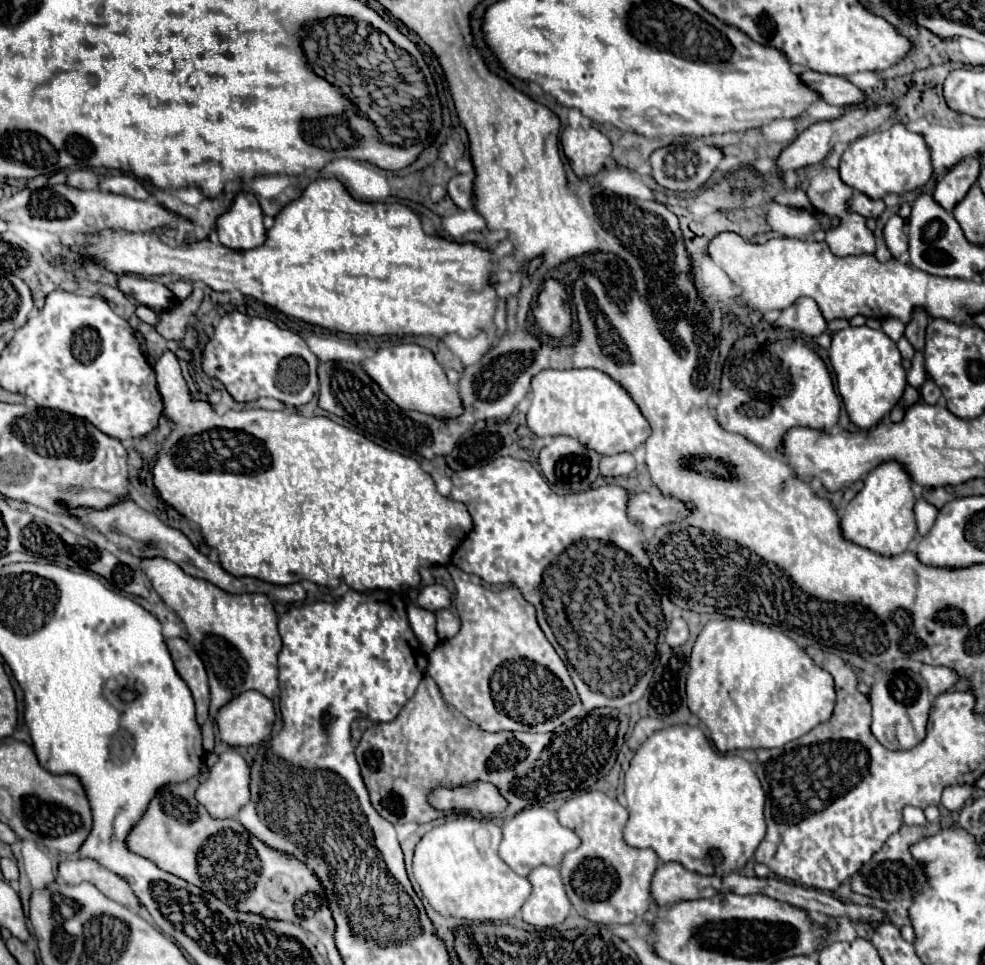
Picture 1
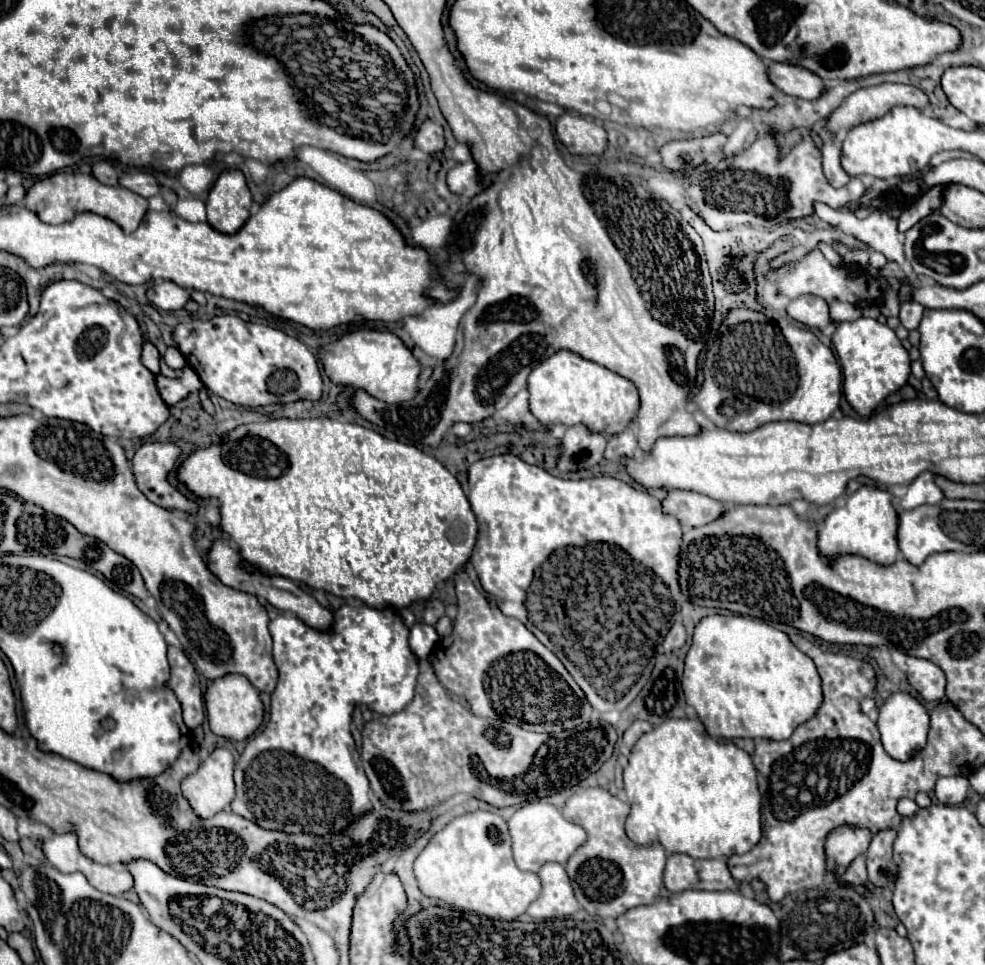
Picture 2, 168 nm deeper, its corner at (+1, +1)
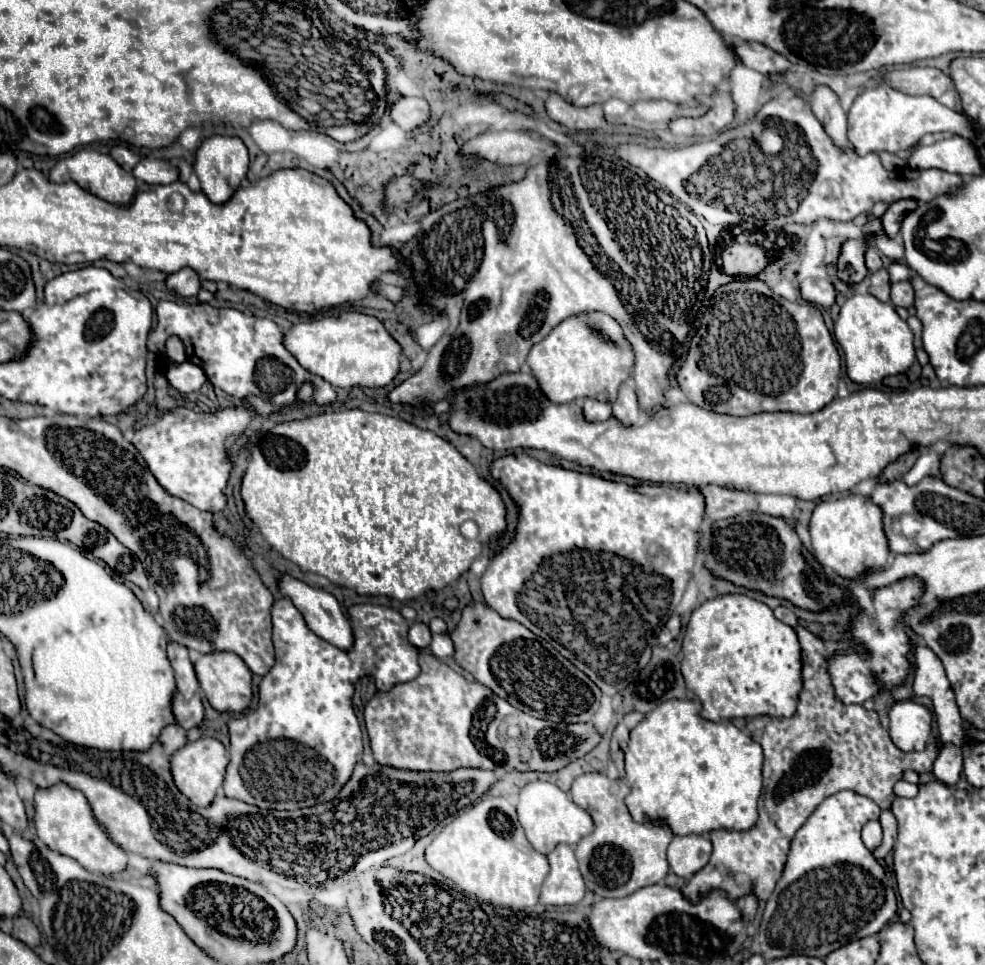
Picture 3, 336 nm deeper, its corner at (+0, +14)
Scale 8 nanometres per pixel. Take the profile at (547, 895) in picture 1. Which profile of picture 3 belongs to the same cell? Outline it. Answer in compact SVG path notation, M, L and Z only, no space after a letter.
M557 846L549 856L551 870L541 888L541 904L569 906L577 904L585 896L585 882L579 872L579 864L571 846Z

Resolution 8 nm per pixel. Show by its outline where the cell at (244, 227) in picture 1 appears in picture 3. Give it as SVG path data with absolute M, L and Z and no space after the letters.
M209 136L201 142L201 146L195 152L195 164L193 170L197 178L201 180L201 190L207 194L207 198L215 204L223 204L231 198L233 190L239 186L239 182L245 178L249 166L247 146L237 136Z

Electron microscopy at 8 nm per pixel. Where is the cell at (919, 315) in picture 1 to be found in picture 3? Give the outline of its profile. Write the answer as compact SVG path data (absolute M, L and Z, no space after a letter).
M897 282L891 284L891 304L909 308L913 304L913 286L911 282Z

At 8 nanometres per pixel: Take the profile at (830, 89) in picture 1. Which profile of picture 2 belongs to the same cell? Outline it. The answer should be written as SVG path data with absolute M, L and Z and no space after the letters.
M774 63L768 67L770 81L784 93L796 95L800 99L820 99L826 93L824 81L814 75L812 71L806 71L798 65L788 63Z

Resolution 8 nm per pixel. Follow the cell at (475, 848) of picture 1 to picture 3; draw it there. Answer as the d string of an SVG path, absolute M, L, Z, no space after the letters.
M487 792L473 804L458 810L444 820L443 830L429 844L425 852L425 860L433 870L451 878L467 896L472 896L479 902L487 902L499 908L525 910L539 902L541 884L549 872L549 862L545 854L539 854L525 838L525 832L517 820L517 812L511 800L489 796Z

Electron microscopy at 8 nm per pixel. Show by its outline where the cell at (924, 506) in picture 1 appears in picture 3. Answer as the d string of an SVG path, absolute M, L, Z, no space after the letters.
M931 450L931 454L923 452L923 454L915 460L913 468L903 476L903 480L905 480L909 486L913 486L913 484L917 484L919 480L923 480L925 476L939 476L939 464L941 464L941 454L937 454L935 450Z

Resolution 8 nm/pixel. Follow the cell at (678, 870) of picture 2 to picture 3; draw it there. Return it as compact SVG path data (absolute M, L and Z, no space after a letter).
M699 834L673 836L667 848L667 860L671 870L683 878L699 872L709 862L709 856L711 856L711 840Z

